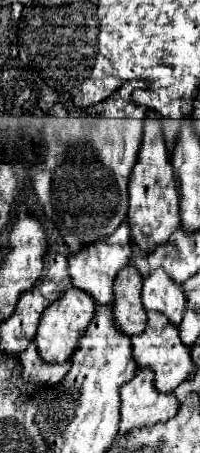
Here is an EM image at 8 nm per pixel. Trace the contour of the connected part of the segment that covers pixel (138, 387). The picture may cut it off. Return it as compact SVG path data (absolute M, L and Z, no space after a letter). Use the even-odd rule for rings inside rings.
M142 368L120 390L120 434L132 428L152 426L174 418L178 400L174 394L162 394L154 388L154 372Z

